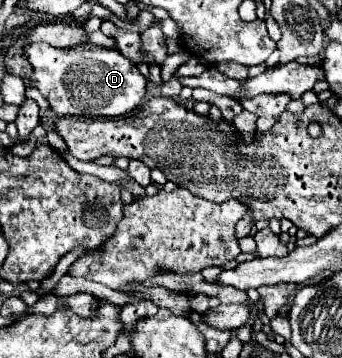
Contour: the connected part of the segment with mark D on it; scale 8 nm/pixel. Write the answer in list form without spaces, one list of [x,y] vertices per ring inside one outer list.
[[[30,43],[28,51],[24,47],[24,57],[32,65],[30,83],[48,99],[50,109],[58,117],[120,117],[136,109],[146,95],[146,79],[140,75],[136,65],[116,49],[104,49],[98,45],[58,49],[48,43]]]

